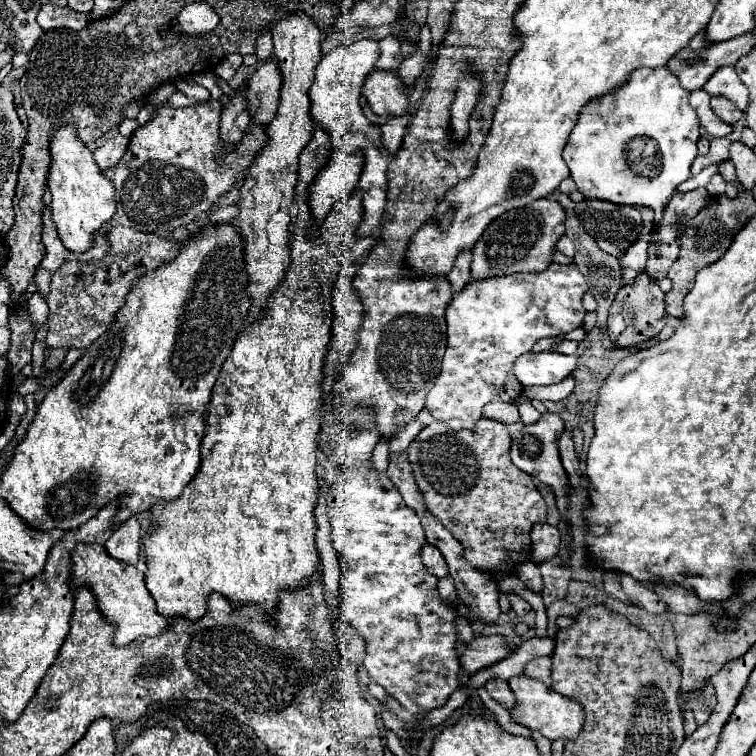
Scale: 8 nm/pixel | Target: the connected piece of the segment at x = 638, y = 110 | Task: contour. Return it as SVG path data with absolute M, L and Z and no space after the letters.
M636 69L626 85L592 101L580 115L566 147L564 161L570 177L586 199L604 199L616 205L642 205L654 211L654 223L662 221L668 197L674 189L690 177L690 167L696 157L696 141L700 137L700 123L696 111L688 101L690 93L680 87L678 79L666 69Z

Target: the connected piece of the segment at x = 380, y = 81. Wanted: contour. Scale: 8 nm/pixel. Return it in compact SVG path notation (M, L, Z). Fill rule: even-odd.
M372 71L364 81L364 93L374 113L382 117L400 117L406 113L410 91L392 71Z

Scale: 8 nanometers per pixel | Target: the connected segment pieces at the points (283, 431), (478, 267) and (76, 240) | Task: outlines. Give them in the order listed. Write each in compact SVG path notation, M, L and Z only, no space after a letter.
M356 191L352 197L338 201L328 217L320 225L320 235L316 239L308 237L308 271L298 271L300 259L292 257L290 267L286 269L286 277L280 283L280 287L272 293L262 319L258 319L254 325L250 325L234 343L232 353L224 361L220 369L220 377L212 389L210 405L208 405L208 417L206 417L206 437L202 439L202 465L192 483L184 489L180 499L172 501L170 505L158 503L150 509L150 527L144 533L142 545L144 545L144 561L146 561L146 589L150 591L152 599L156 601L156 611L164 617L186 617L190 621L200 619L206 613L206 603L212 593L222 595L224 599L230 601L232 609L240 609L242 603L256 603L270 619L270 623L276 623L272 617L278 609L278 593L280 591L294 591L302 589L308 585L308 581L320 571L320 559L318 559L318 549L316 549L316 521L314 521L314 507L318 503L318 493L320 487L316 483L316 439L320 433L320 417L318 417L318 405L320 405L320 379L322 379L322 363L326 355L326 347L330 343L330 289L338 277L340 267L344 265L358 265L366 259L368 249L376 243L374 237L358 239L356 229L362 221L362 193Z
M538 199L524 209L512 209L500 215L472 249L472 279L502 277L512 273L538 273L552 263L556 241L564 235L564 209L556 199Z
M66 125L54 131L50 153L52 165L48 175L48 189L52 191L52 221L56 223L56 231L64 247L74 253L84 253L94 245L94 235L98 229L106 225L116 213L114 185L94 163L88 147L76 137L74 125Z

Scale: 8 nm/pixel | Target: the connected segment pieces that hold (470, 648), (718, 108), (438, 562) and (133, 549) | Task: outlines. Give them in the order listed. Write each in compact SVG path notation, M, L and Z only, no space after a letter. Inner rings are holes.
M488 635L488 637L474 639L468 645L458 641L458 653L460 653L462 667L474 675L480 669L506 659L512 653L512 647L506 643L502 635Z
M712 97L712 109L722 121L728 121L730 125L738 123L738 119L742 117L742 111L732 105L732 101L728 101L726 97Z
M426 543L426 545L422 547L422 551L420 551L420 557L422 557L426 569L428 569L432 575L436 575L436 577L444 577L444 575L448 573L448 565L446 565L442 553L440 553L434 545Z
M134 515L114 529L112 537L106 541L104 547L106 553L110 553L110 557L124 561L128 565L136 565L140 559L140 539L142 539L142 529Z

